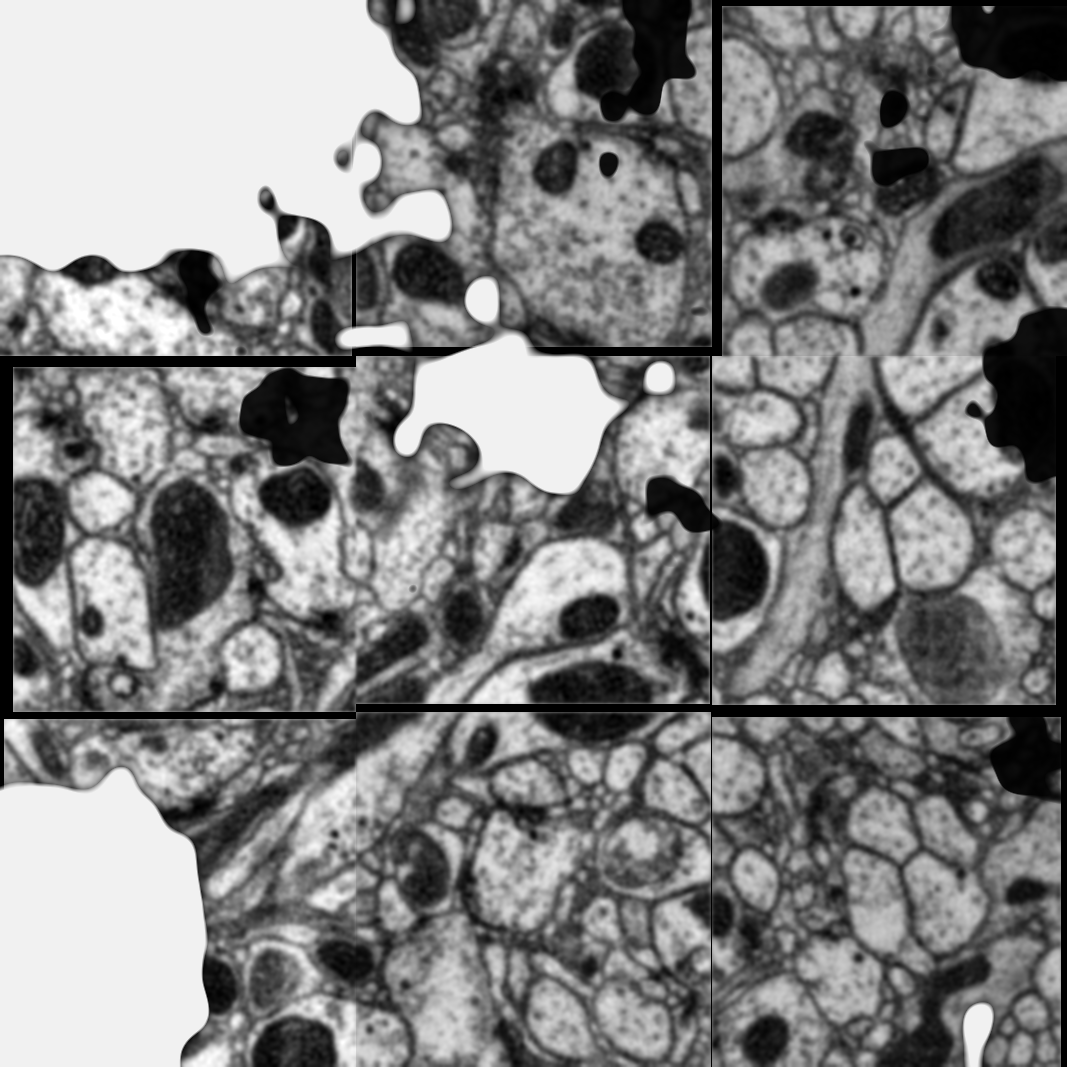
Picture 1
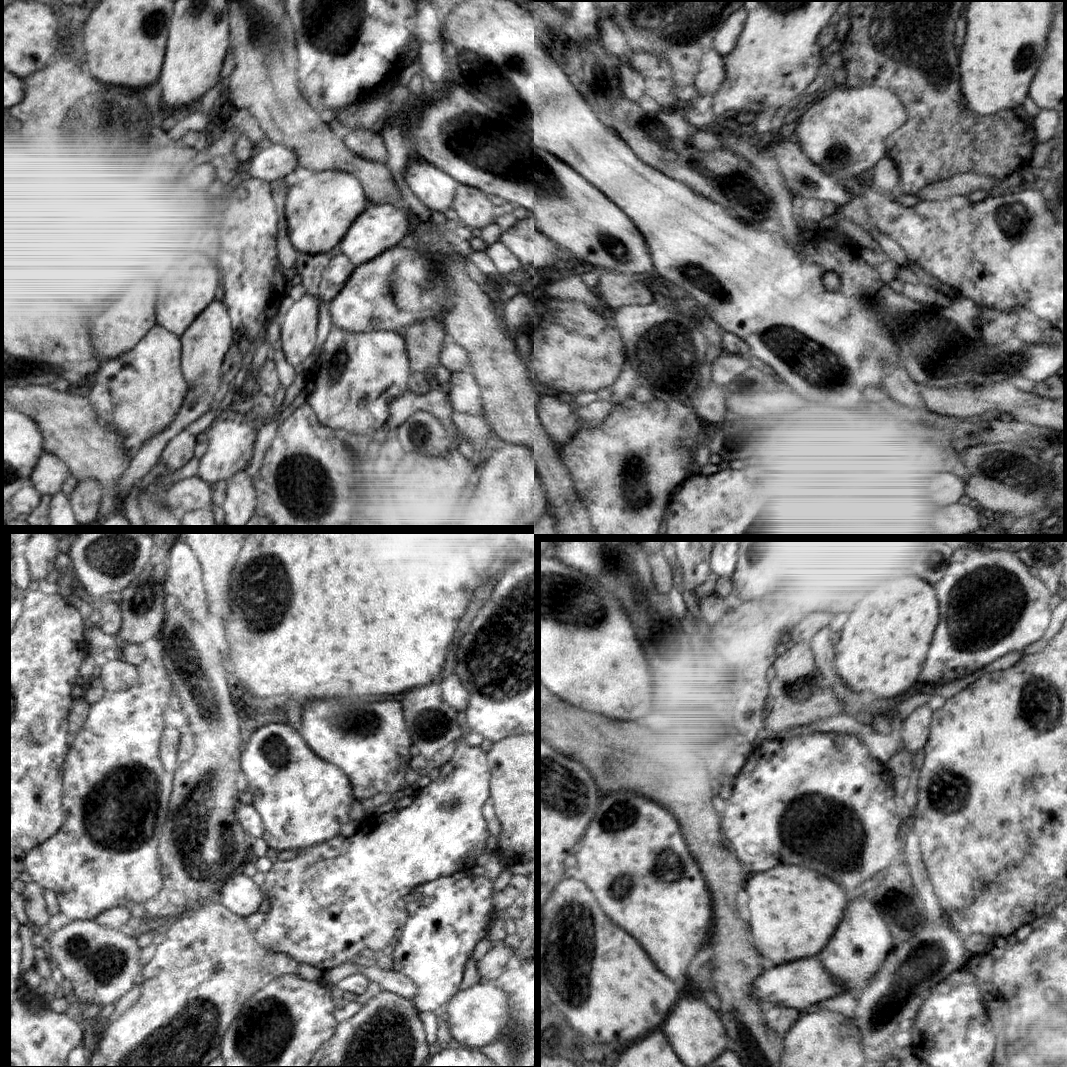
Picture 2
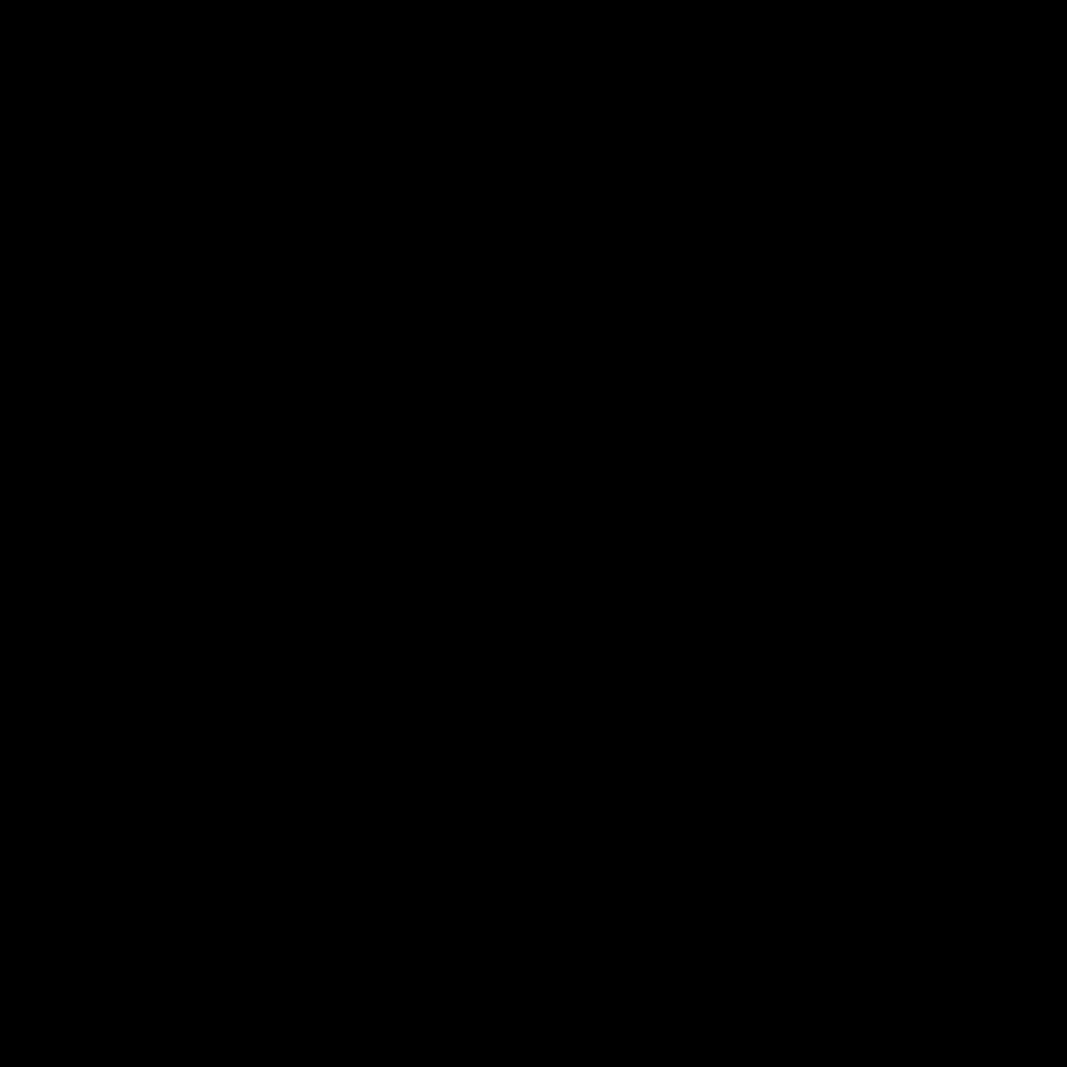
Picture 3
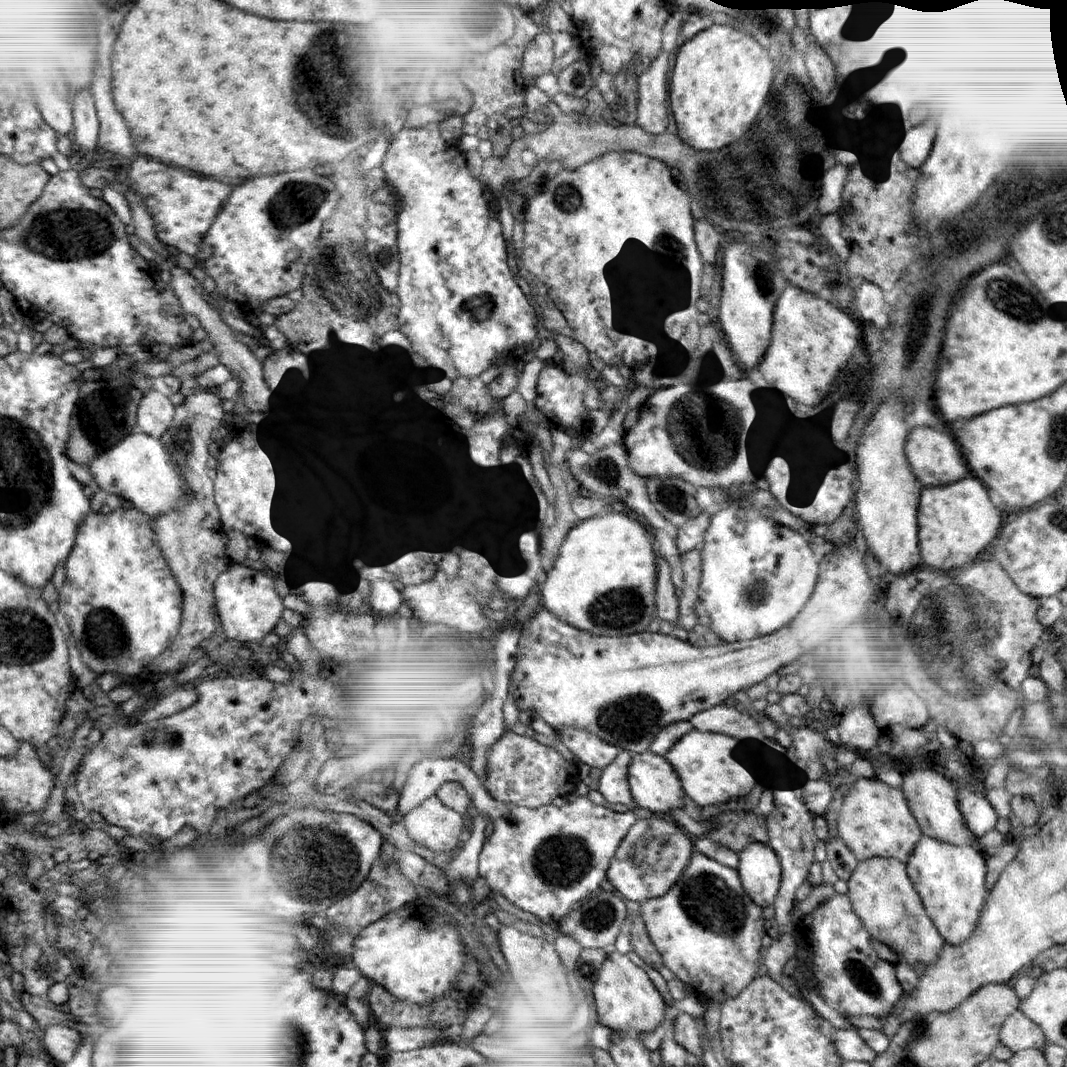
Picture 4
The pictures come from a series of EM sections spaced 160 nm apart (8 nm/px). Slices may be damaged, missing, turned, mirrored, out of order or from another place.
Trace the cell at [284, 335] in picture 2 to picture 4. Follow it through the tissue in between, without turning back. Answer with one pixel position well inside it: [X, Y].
[759, 870]

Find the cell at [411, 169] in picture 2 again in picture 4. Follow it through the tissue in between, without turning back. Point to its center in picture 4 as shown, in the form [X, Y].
[613, 789]

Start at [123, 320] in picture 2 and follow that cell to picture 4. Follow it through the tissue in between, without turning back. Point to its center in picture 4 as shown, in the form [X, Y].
[933, 802]

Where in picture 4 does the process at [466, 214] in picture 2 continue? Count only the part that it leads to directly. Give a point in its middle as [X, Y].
[589, 751]

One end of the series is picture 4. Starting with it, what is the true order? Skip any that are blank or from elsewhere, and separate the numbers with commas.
4, 1, 2

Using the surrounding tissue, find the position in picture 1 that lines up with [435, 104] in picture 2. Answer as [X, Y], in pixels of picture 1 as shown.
[620, 667]

